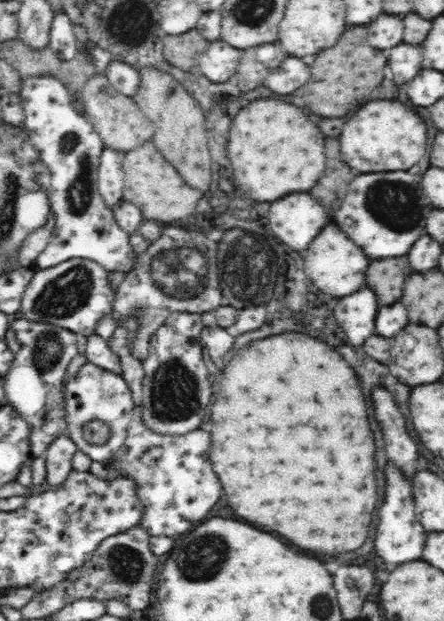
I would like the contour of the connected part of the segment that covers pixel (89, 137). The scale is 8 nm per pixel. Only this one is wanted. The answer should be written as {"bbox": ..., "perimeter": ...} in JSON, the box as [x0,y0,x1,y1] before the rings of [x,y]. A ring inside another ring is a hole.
{"bbox":[19,76,134,274],"perimeter":[[[28,76],[21,83],[19,96],[22,99],[21,105],[25,113],[24,128],[38,152],[38,157],[51,173],[48,187],[50,187],[50,206],[55,216],[55,226],[46,250],[37,258],[36,268],[49,268],[68,259],[80,258],[98,262],[108,273],[110,271],[122,271],[126,274],[134,266],[130,234],[118,226],[113,211],[108,209],[98,190],[99,159],[104,147],[106,147],[100,134],[86,119],[86,116],[81,115],[72,106],[70,92],[61,80],[54,78],[54,76]]]}

